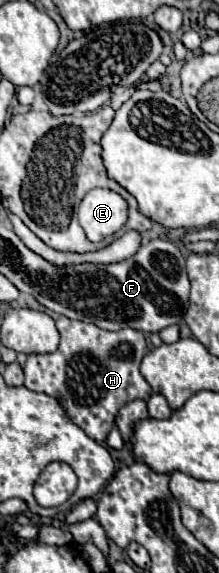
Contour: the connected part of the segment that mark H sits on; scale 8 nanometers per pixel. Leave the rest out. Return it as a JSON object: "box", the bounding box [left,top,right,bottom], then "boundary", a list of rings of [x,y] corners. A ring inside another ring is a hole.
{"box":[23,316,151,442],"boundary":[[[61,316],[57,320],[61,342],[53,354],[31,354],[23,368],[25,386],[33,392],[45,392],[57,398],[67,416],[95,442],[105,442],[113,428],[115,416],[123,404],[131,400],[147,400],[151,386],[139,372],[139,364],[147,354],[145,336],[133,328],[119,332],[101,330],[95,324],[69,320]]]}

